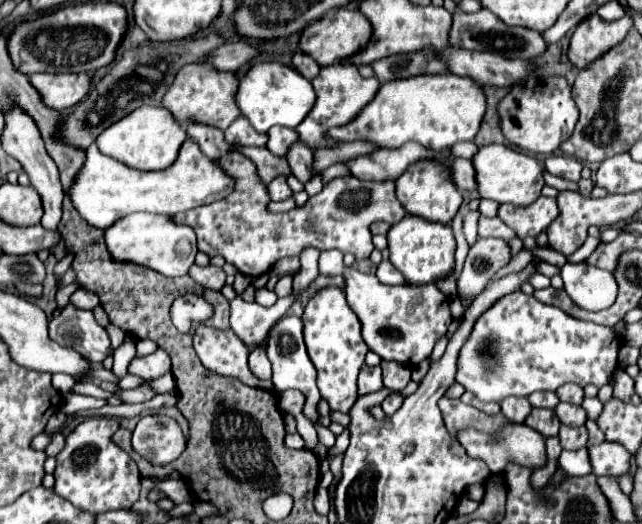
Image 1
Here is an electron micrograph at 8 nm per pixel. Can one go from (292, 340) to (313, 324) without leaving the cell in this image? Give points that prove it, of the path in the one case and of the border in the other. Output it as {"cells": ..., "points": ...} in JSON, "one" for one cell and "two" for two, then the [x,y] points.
{"cells":"two","points":[[301,317],[304,342],[308,356],[317,370],[317,385],[322,398]]}

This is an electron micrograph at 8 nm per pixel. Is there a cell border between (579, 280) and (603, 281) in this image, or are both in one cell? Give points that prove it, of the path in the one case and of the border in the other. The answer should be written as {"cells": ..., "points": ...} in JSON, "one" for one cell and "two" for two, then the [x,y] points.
{"cells":"one","points":[[591,280]]}

